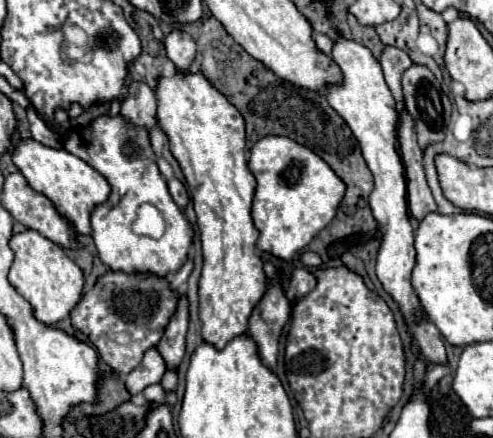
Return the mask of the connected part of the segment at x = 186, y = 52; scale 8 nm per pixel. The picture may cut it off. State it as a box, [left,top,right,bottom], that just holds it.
[163,30,195,72]

